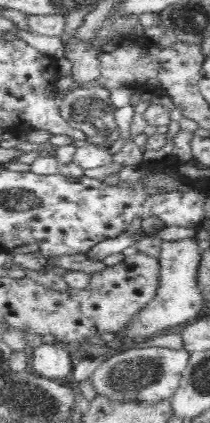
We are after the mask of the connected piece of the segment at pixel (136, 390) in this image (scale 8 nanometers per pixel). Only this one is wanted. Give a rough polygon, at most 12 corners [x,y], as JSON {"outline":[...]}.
{"outline":[[191,352],[112,355],[86,378],[112,403],[174,396]]}

